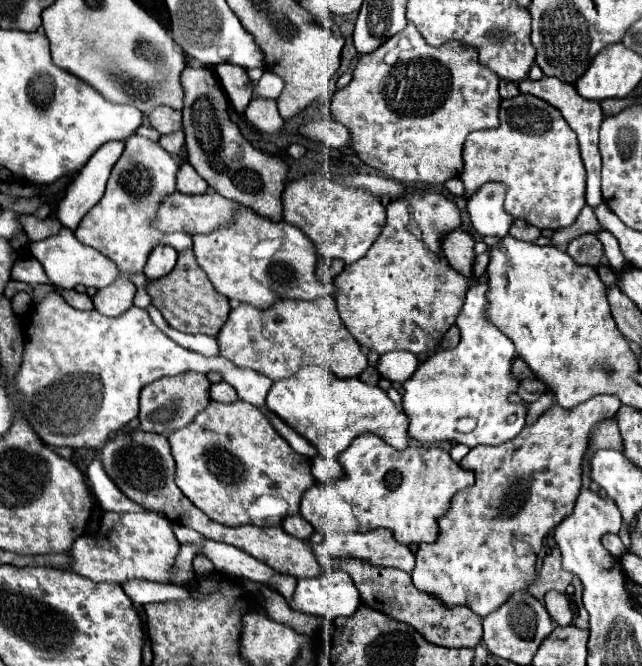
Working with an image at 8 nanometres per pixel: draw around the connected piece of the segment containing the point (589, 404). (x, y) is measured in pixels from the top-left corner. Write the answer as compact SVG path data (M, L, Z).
M594 396L586 402L580 402L574 408L562 408L554 402L532 426L524 426L522 432L498 446L474 446L462 460L460 466L476 472L476 484L472 488L464 488L456 492L450 508L444 516L438 518L438 538L434 544L420 544L416 552L416 568L412 572L412 582L424 590L432 592L446 604L464 604L472 608L482 618L488 612L500 608L500 602L508 598L516 590L528 588L530 582L536 580L536 554L516 556L514 544L528 542L534 552L542 550L542 542L548 532L558 526L568 512L572 512L576 496L580 492L580 476L582 476L582 456L588 448L588 438L592 428L612 418L622 402L616 396Z

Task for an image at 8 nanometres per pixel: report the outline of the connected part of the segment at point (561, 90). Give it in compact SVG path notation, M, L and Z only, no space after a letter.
M544 76L542 80L524 80L518 84L520 92L522 94L532 94L532 96L538 96L542 100L546 100L548 104L552 104L554 108L558 108L564 116L564 120L568 122L568 126L578 134L578 142L580 142L580 152L582 152L582 160L584 160L584 166L586 166L586 174L588 174L588 190L586 190L586 202L588 206L598 206L602 204L602 192L601 192L601 169L602 159L599 152L599 130L600 124L602 124L602 108L600 108L600 102L596 100L586 100L582 98L576 88L572 84L564 84L562 80L554 80L554 78L548 78Z

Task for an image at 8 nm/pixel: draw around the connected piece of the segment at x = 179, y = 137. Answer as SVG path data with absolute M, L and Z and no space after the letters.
M178 130L178 132L174 132L174 134L160 136L158 144L160 144L164 150L168 150L172 156L176 156L176 158L178 158L178 152L180 152L180 150L182 150L182 146L184 146L184 132L182 132L182 130Z

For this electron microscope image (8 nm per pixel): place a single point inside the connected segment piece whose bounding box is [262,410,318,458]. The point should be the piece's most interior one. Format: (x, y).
(293, 438)

